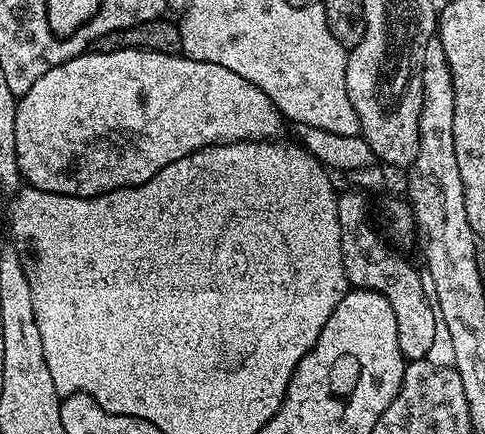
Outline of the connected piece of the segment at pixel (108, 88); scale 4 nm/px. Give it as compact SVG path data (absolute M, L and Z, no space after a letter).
M149 50L85 52L77 58L71 58L50 68L50 72L34 80L30 92L19 95L16 103L16 159L20 177L31 189L45 190L51 194L65 194L71 198L97 198L100 194L109 194L114 188L141 186L158 172L182 160L184 156L190 156L195 150L203 150L205 146L225 146L231 142L279 139L280 129L283 126L286 126L286 119L270 100L270 96L266 96L262 88L250 84L250 80L238 76L238 72L230 72L230 68L222 68L222 64L194 60L183 53L163 54Z

